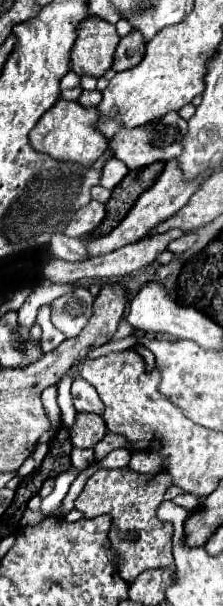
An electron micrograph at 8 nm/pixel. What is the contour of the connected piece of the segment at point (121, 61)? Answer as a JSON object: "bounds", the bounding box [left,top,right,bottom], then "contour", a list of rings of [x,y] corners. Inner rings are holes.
{"bounds":[113,31,145,71],"contour":[[[131,31],[117,45],[113,69],[115,71],[127,71],[127,69],[135,67],[141,61],[143,53],[145,53],[145,41],[143,41],[141,33],[139,31]]]}

